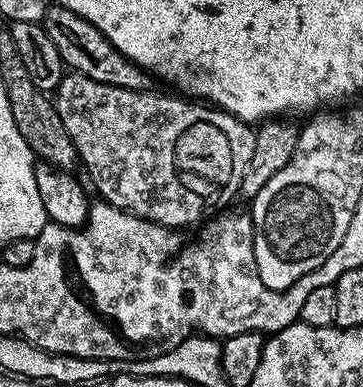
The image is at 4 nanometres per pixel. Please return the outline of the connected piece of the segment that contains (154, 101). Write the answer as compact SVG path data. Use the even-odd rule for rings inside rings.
M70 71L63 76L52 100L63 120L64 129L68 131L71 142L78 152L78 160L90 172L94 185L98 188L97 196L107 205L115 205L126 213L134 213L137 217L143 217L154 221L158 225L169 225L171 229L181 230L181 225L194 225L198 220L209 218L215 211L221 210L235 196L239 196L242 188L242 180L246 173L250 172L250 160L252 159L255 130L247 122L234 117L223 109L211 107L206 103L195 103L181 96L169 97L166 93L154 93L155 91L143 91L141 89L125 89L124 87L112 87L108 83L96 83L96 79L88 79L88 75Z

